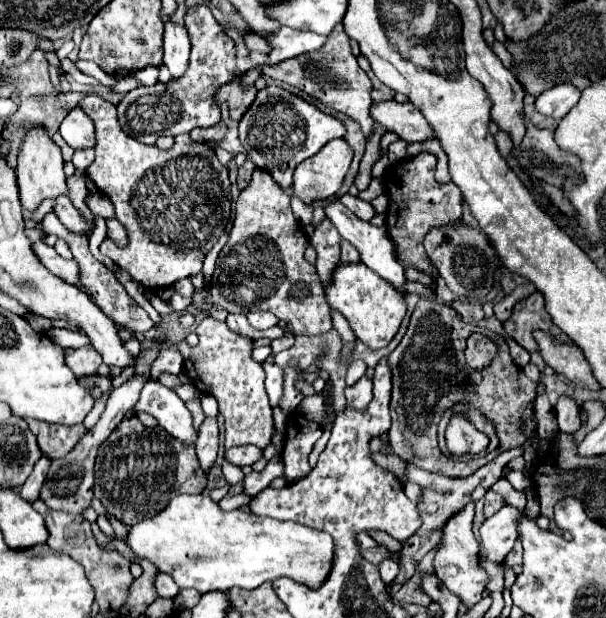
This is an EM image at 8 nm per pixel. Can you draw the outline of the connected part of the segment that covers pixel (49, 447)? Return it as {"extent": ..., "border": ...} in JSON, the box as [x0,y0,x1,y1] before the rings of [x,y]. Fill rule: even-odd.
{"extent":[27,420,87,458],"border":[[[27,420],[31,432],[37,436],[39,448],[49,456],[49,458],[61,458],[73,446],[77,440],[87,432],[83,424],[79,426],[61,426],[61,424],[45,424],[39,420]]]}

